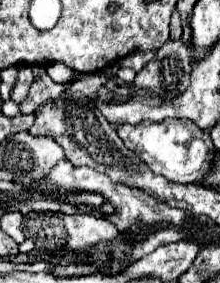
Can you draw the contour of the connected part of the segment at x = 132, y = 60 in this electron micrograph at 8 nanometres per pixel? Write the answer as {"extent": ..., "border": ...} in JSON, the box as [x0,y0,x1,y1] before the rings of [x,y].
{"extent":[122,52,154,72],"border":[[[138,52],[138,54],[128,54],[128,56],[122,60],[122,66],[132,68],[134,72],[138,72],[138,70],[142,70],[142,68],[144,68],[144,64],[146,64],[148,60],[152,60],[152,58],[154,58],[154,52]]]}

